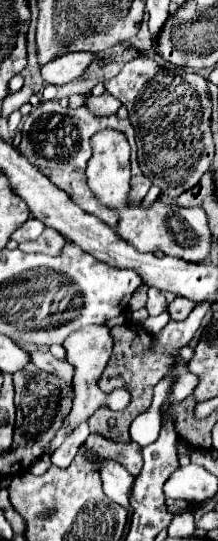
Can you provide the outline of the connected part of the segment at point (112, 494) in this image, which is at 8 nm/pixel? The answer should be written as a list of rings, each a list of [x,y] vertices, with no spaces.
[[[105,462],[101,466],[101,478],[103,478],[103,490],[105,490],[105,494],[113,502],[117,502],[119,506],[123,506],[123,508],[129,510],[131,508],[129,494],[131,494],[135,478],[123,466],[117,466],[117,462]]]

